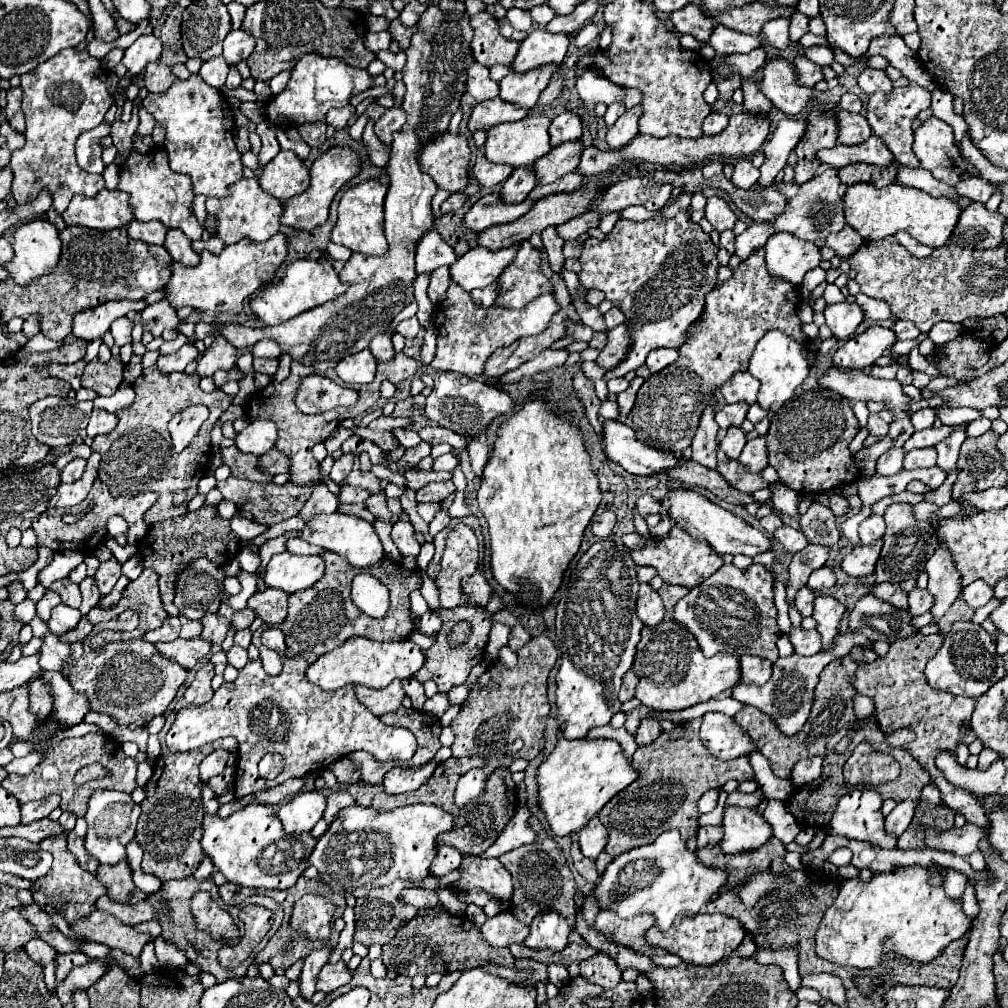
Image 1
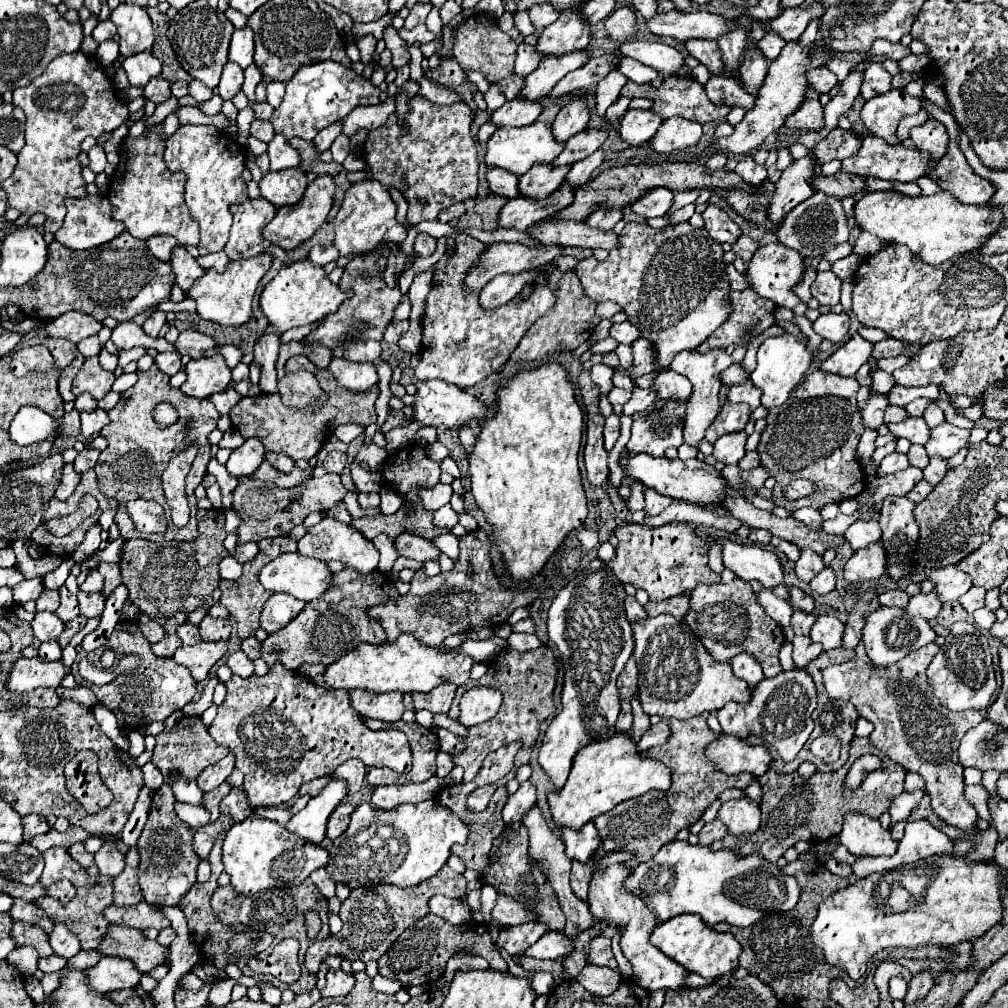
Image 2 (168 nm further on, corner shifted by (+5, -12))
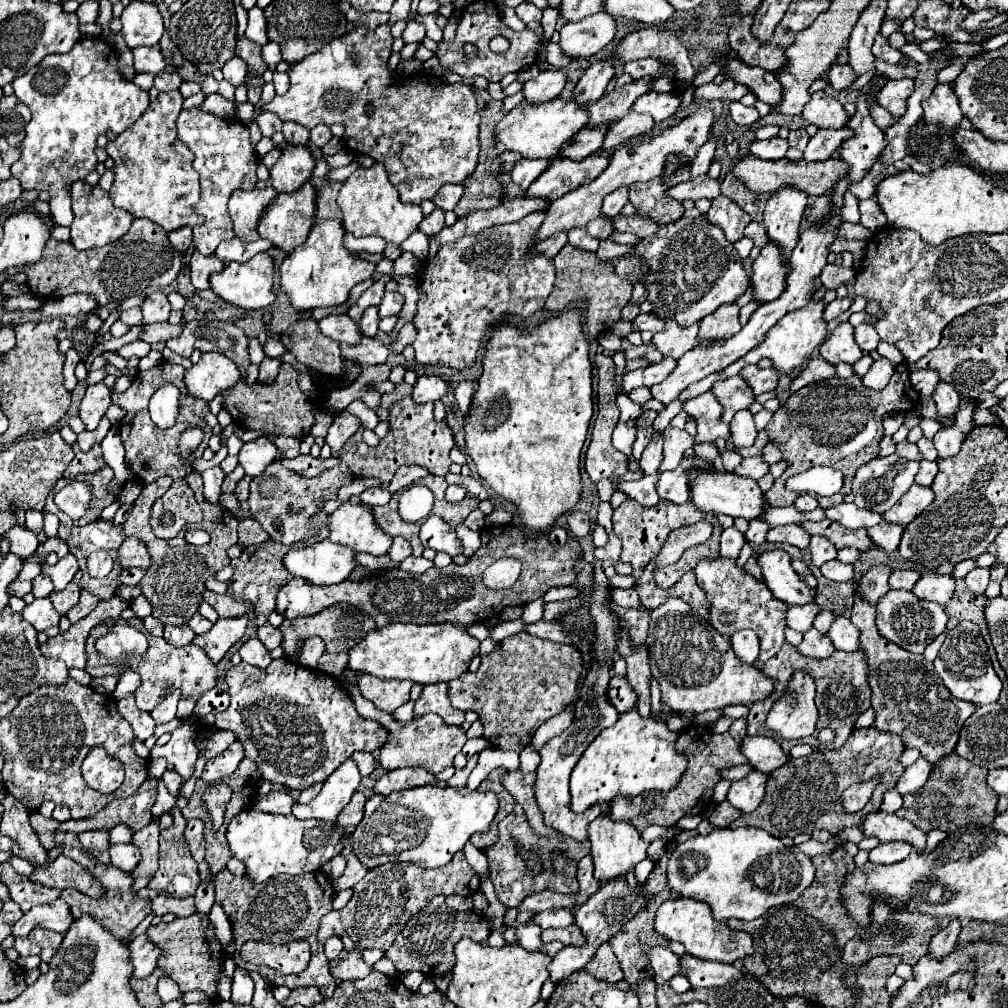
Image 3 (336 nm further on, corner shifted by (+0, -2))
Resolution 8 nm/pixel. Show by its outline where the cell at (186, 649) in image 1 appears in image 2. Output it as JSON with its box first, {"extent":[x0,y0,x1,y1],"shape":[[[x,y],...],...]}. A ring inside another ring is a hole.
{"extent":[174,642,228,682],"shape":[[[200,642],[194,646],[180,646],[174,652],[174,662],[186,666],[196,682],[204,680],[210,672],[210,668],[226,654],[228,644],[226,642]]]}

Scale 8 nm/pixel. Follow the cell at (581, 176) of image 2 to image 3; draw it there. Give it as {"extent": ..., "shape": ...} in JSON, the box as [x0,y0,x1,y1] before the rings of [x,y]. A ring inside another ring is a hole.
{"extent":[603,112,653,150],"shape":[[[629,112],[627,116],[623,116],[623,120],[619,120],[611,132],[607,132],[607,140],[603,144],[603,150],[611,150],[621,146],[623,142],[627,142],[633,136],[643,136],[649,134],[649,130],[653,128],[653,118],[651,114],[637,114],[637,112]]]}

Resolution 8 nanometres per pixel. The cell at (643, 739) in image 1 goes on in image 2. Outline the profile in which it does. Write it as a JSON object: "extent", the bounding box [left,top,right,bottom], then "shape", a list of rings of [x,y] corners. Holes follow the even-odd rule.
{"extent":[632,696,650,742],"shape":[[[634,696],[632,700],[632,716],[634,716],[634,726],[632,726],[632,740],[638,742],[642,738],[642,734],[650,728],[650,718],[644,714],[638,696]]]}

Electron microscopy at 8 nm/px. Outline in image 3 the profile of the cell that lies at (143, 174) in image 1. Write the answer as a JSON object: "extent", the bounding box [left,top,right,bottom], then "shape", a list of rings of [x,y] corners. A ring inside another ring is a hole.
{"extent":[105,92,203,232],"shape":[[[159,92],[143,116],[105,146],[115,162],[115,182],[109,190],[113,206],[131,212],[133,218],[149,218],[167,232],[203,224],[203,216],[193,210],[199,200],[199,172],[193,168],[193,152],[177,138],[175,130],[181,104],[179,92]]]}

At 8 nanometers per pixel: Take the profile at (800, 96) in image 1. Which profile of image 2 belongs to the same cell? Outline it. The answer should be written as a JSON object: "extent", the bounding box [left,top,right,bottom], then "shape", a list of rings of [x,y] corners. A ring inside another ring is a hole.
{"extent":[784,88,822,130],"shape":[[[812,88],[806,90],[800,108],[786,118],[784,126],[794,130],[818,130],[818,126],[822,126],[822,104],[818,102],[818,94]]]}

